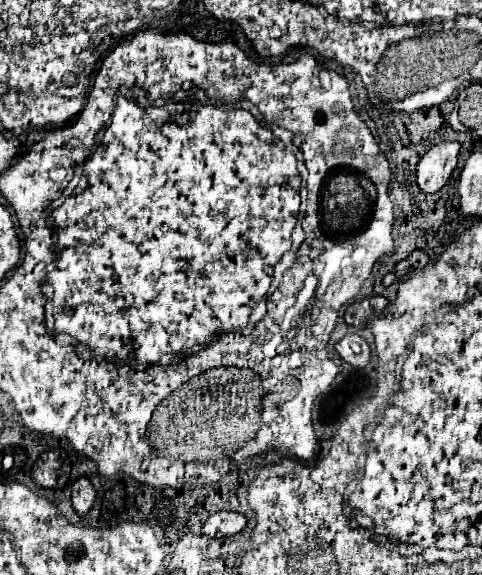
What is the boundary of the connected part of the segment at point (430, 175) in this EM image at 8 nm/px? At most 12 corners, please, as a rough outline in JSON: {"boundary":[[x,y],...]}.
{"boundary":[[460,143],[432,145],[416,165],[416,183],[440,191],[458,161]]}

